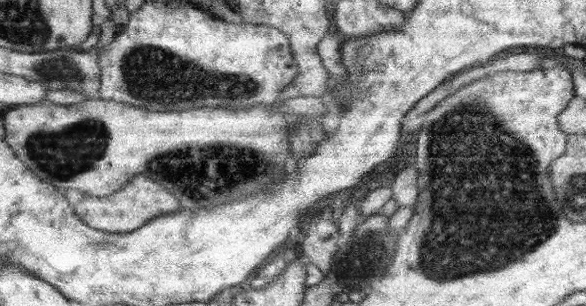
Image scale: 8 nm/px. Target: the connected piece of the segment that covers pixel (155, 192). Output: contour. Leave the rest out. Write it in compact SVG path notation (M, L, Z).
M134 175L126 185L106 197L95 197L88 193L74 206L74 212L81 218L82 222L95 230L102 230L110 233L128 233L137 230L151 218L181 210L178 199L161 184L146 178L144 175Z

